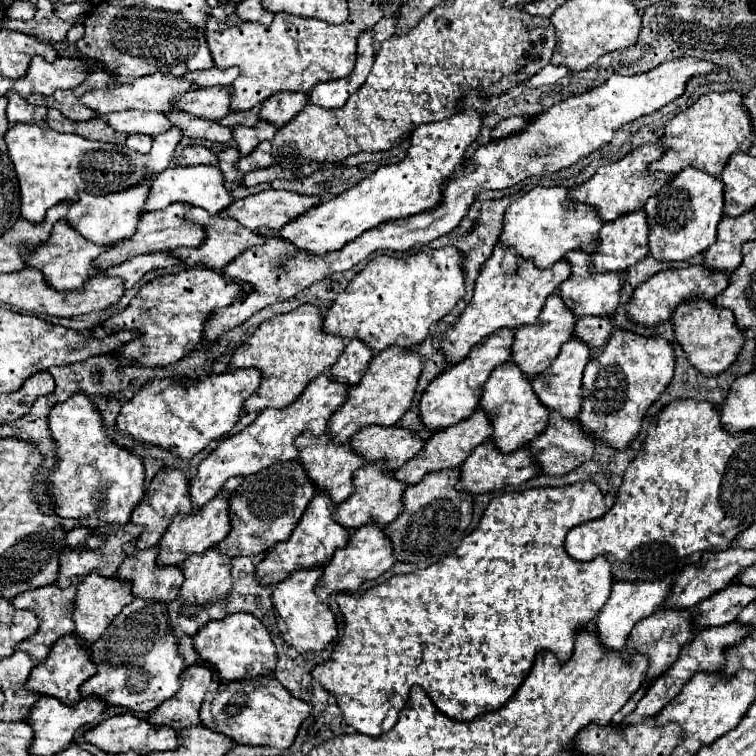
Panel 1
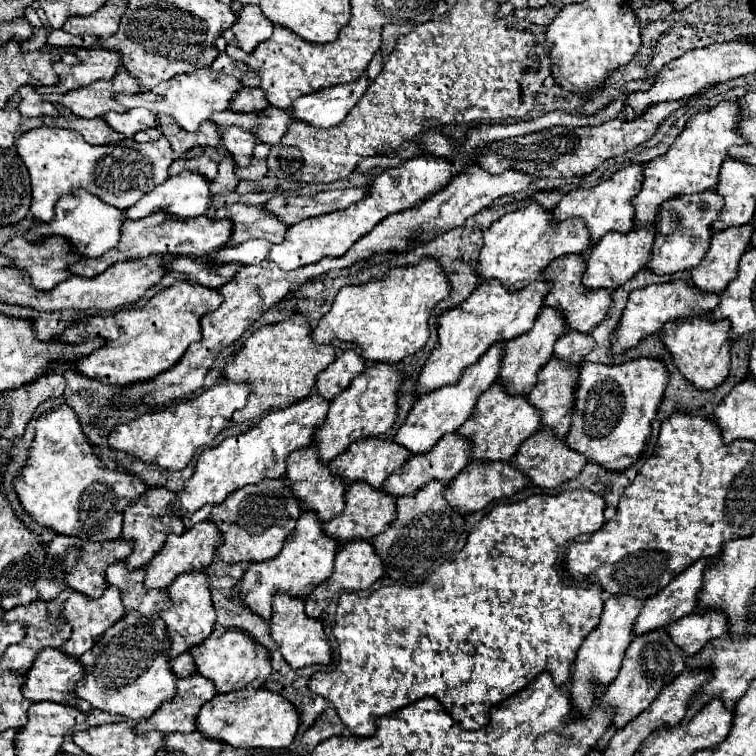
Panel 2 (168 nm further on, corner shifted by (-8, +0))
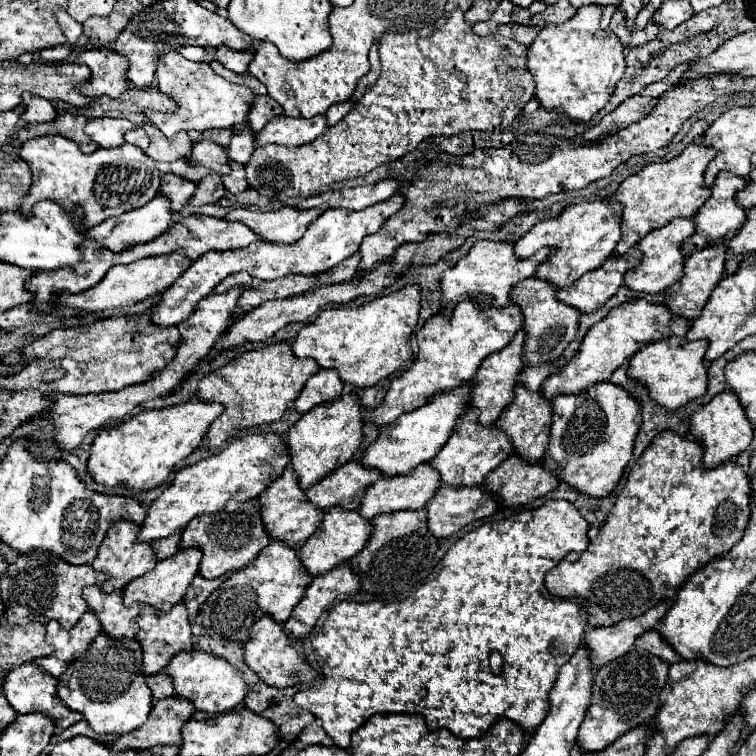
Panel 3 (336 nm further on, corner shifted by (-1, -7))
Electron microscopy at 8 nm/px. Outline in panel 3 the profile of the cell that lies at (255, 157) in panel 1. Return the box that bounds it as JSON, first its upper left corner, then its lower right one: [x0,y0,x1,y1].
[223,165,247,193]

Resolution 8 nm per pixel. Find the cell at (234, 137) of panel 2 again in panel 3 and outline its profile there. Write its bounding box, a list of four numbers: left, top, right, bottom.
[189,139,231,175]

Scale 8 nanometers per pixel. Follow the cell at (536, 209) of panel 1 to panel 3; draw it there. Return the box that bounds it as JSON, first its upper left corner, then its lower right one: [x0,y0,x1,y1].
[439,241,551,317]

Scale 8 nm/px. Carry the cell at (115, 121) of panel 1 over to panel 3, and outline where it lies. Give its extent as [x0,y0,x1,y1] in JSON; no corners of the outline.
[85,119,135,147]

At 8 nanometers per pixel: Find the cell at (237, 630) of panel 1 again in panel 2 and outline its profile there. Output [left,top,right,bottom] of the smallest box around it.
[190,628,270,694]

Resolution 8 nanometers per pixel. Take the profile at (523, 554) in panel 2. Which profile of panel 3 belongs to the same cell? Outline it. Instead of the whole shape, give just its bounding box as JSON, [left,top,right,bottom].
[293,501,589,747]

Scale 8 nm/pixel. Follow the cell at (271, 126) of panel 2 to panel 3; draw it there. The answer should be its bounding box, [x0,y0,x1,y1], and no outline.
[227,125,255,165]

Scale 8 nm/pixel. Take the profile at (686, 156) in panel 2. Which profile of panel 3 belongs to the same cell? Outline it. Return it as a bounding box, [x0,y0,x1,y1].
[611,143,717,257]

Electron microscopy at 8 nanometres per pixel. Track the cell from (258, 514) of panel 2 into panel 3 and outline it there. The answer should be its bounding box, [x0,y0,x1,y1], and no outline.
[179,499,271,579]

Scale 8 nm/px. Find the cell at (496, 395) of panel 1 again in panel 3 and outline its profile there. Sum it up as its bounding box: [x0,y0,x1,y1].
[429,409,511,489]

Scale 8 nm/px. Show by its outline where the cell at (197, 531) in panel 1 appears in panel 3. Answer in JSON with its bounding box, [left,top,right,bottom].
[123,549,201,611]

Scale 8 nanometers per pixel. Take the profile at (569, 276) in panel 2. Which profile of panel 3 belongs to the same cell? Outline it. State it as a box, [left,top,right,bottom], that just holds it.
[509,277,581,369]

